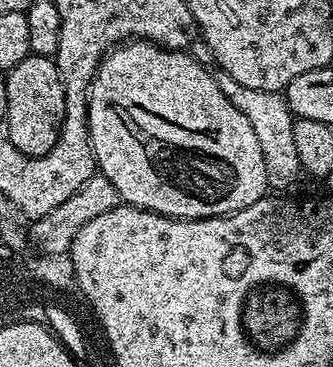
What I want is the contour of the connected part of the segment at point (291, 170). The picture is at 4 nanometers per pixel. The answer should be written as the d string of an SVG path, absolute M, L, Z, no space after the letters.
M221 70L215 73L214 80L219 86L220 92L232 102L232 106L244 114L251 123L256 138L260 141L261 153L265 156L265 170L269 187L274 190L282 190L286 182L301 173L293 141L292 126L295 117L292 116L285 97L277 92L249 89L248 86L241 85L231 75Z

